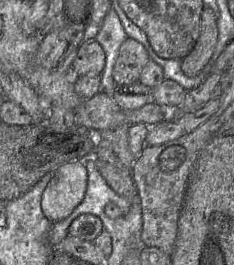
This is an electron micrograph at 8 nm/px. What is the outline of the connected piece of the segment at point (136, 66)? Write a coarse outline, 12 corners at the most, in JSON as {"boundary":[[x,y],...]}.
{"boundary":[[127,38],[113,68],[117,85],[139,82],[151,59],[138,41]]}

